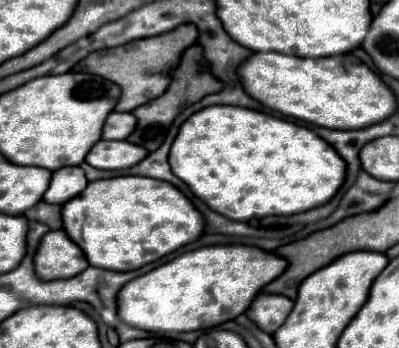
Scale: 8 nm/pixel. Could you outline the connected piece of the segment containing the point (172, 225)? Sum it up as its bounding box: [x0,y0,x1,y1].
[62,176,204,272]

